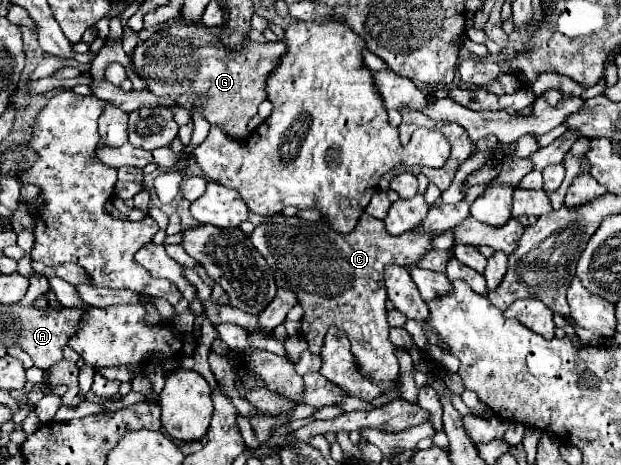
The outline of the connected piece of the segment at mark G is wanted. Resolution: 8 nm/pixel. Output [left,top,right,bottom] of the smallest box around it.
[131,22,285,138]

